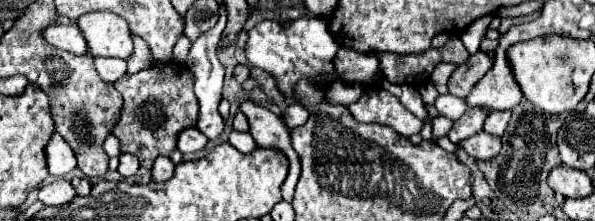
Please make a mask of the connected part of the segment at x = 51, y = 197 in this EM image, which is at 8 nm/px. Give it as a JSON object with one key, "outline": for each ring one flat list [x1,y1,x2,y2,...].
{"outline":[[57,179,39,189,39,201,43,205,65,205,73,201,73,197,75,197,75,189,65,179]]}

